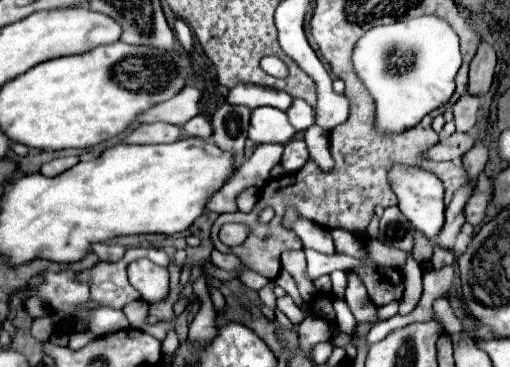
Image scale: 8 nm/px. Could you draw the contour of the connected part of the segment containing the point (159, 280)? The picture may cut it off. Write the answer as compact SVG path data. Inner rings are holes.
M138 259L130 265L130 283L146 303L158 303L160 295L168 295L168 271L148 259Z

